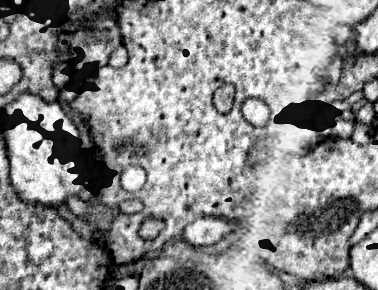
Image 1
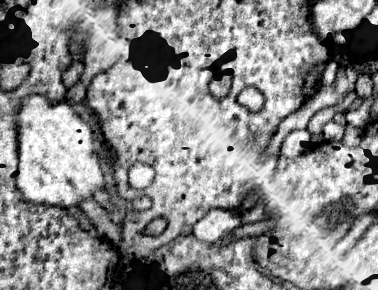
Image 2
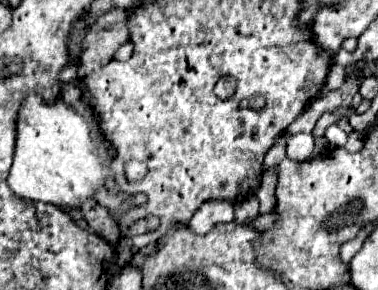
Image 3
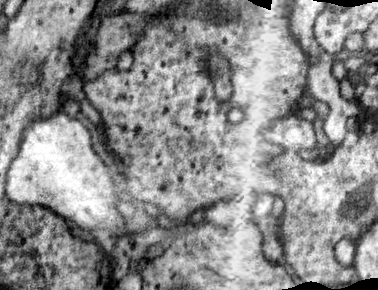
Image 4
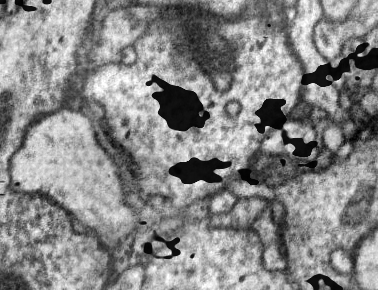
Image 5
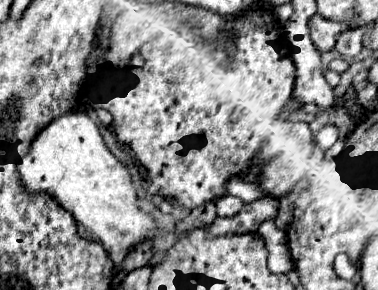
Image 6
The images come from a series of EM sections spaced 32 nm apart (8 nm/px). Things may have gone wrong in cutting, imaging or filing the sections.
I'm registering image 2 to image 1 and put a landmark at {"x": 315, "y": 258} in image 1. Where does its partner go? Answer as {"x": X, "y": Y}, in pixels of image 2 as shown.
{"x": 319, "y": 268}

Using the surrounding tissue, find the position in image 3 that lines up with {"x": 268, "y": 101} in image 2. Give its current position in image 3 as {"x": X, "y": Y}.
{"x": 273, "y": 106}

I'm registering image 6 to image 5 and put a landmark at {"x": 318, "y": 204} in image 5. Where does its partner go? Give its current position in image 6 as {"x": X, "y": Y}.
{"x": 325, "y": 206}

